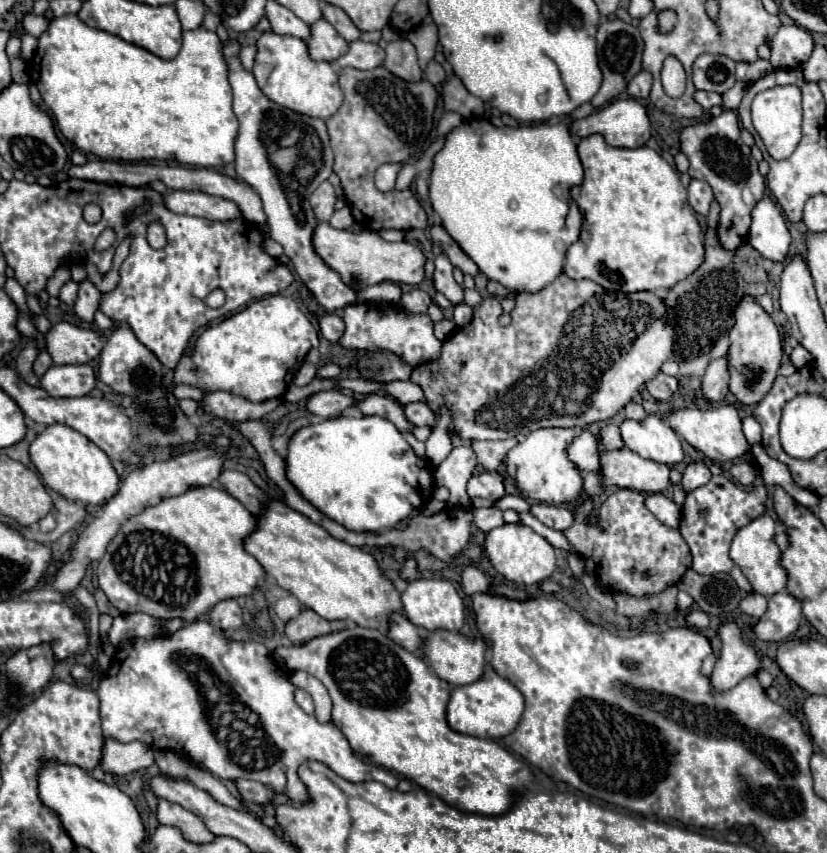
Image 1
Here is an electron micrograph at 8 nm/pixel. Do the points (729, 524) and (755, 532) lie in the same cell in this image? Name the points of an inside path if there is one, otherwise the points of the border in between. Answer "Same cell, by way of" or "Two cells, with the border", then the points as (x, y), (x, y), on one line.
Two cells, with the border (752, 587), (739, 566), (731, 560), (730, 547), (735, 534), (743, 526), (747, 526), (747, 524), (750, 524), (760, 515), (766, 514)

